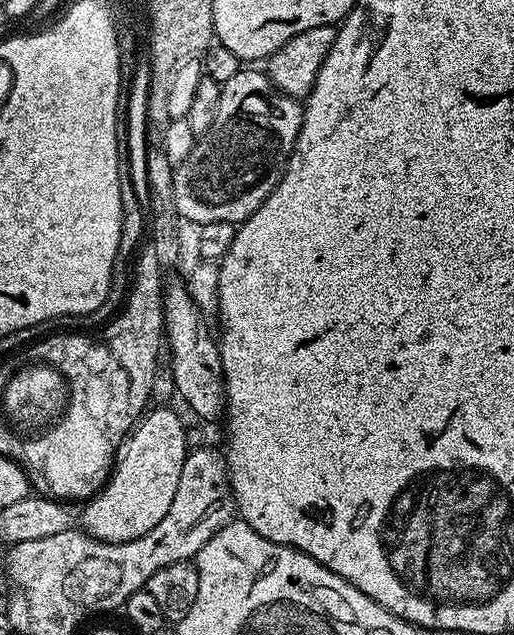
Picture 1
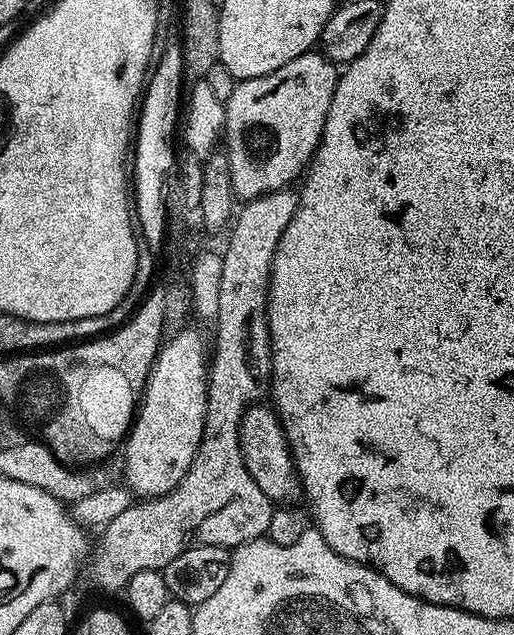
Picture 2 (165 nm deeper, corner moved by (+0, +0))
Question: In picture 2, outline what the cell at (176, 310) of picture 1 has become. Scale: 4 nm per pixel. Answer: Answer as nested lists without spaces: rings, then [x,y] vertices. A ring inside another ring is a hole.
[[[267,403],[251,404],[242,414],[240,449],[246,462],[246,470],[250,470],[250,478],[258,482],[262,494],[266,494],[266,498],[270,498],[273,505],[292,506],[296,504],[296,499],[301,499],[302,485],[300,475],[296,472],[296,462],[292,459],[292,449],[288,447],[288,439],[284,427],[280,425],[280,417]]]

